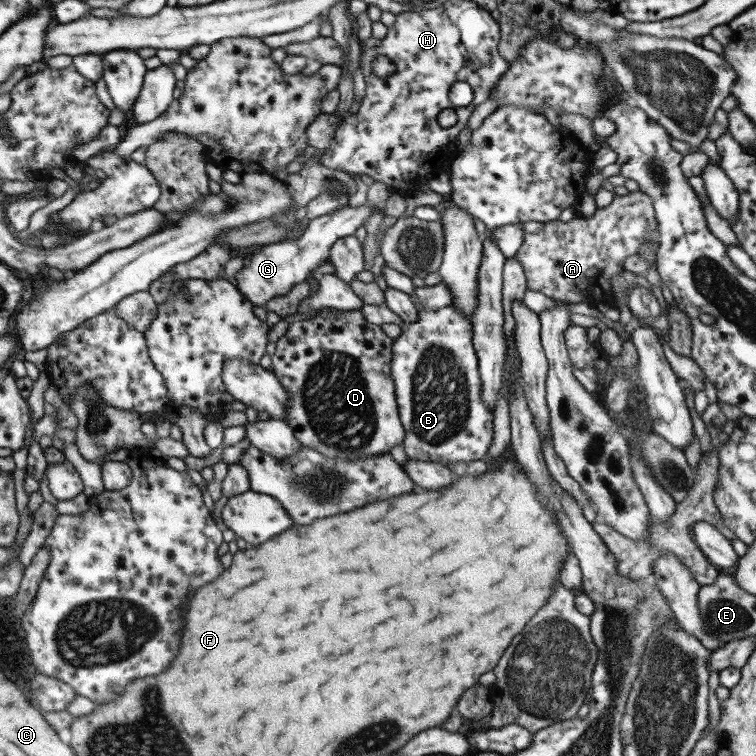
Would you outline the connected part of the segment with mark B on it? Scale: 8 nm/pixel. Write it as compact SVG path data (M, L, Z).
M454 305L418 312L418 320L403 322L401 333L392 343L390 370L395 384L398 414L406 432L403 446L409 459L434 462L448 467L457 461L481 460L494 438L494 413L482 399L482 379L473 347L471 319Z

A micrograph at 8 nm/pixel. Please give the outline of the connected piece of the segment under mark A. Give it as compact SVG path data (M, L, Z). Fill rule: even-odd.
M642 191L615 195L612 202L597 208L592 218L576 214L570 221L522 222L524 242L514 256L524 269L526 290L564 299L571 304L586 302L592 306L602 300L615 300L612 277L622 272L628 256L635 255L642 241L660 246L658 220L652 198Z

